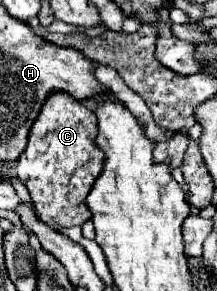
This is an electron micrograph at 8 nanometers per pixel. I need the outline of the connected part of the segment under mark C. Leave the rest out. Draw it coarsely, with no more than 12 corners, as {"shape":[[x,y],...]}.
{"shape":[[50,93],[18,159],[50,227],[90,219],[96,115]]}

